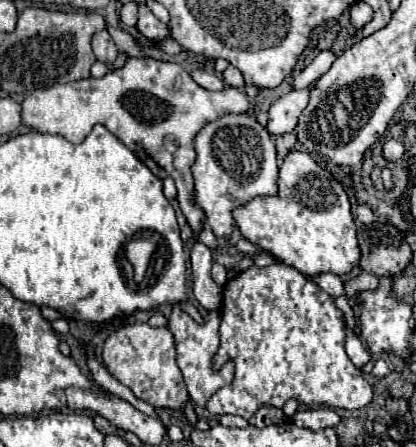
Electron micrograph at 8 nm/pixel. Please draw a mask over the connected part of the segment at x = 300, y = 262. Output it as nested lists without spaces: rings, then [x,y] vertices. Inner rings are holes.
[[[292,151],[282,161],[278,195],[256,197],[244,207],[238,207],[234,211],[234,221],[242,237],[308,277],[320,273],[346,275],[360,259],[348,195],[326,169],[318,167],[316,161],[302,151]]]

